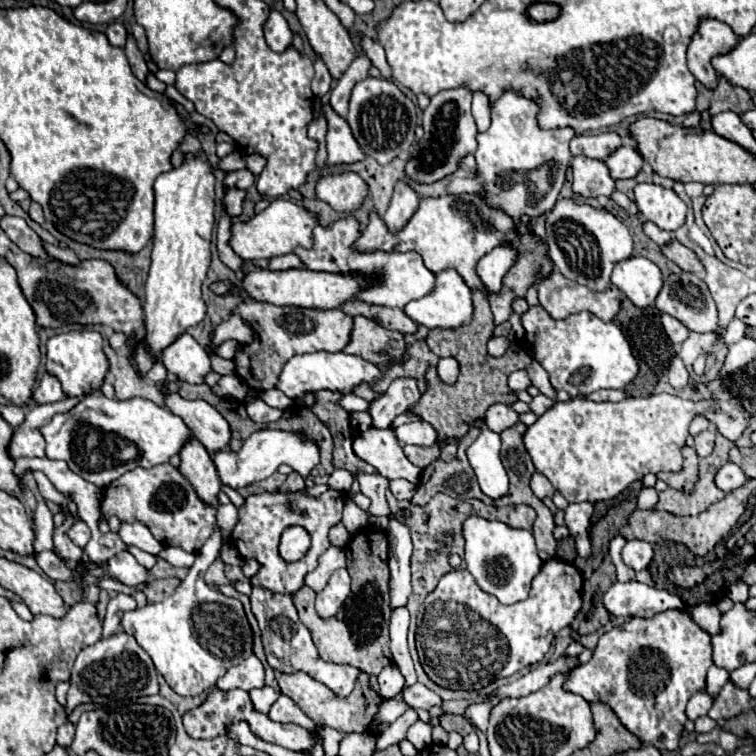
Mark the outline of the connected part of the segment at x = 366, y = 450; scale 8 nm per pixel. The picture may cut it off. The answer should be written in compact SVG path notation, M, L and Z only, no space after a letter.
M409 411L404 412L387 430L371 428L367 432L361 432L353 442L353 450L361 460L375 466L381 476L385 476L389 480L405 478L405 480L417 484L417 480L421 476L421 468L413 466L407 460L407 456L403 454L403 448L399 446L399 440L395 438L395 430L402 424L419 420L421 420L419 416Z

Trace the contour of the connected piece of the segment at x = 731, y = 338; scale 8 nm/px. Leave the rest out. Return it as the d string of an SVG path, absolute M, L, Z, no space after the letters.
M733 318L731 324L727 326L727 332L725 332L725 342L727 342L727 346L733 344L733 342L737 342L737 340L741 340L741 338L745 336L745 328L747 328L747 326L745 326L739 318Z

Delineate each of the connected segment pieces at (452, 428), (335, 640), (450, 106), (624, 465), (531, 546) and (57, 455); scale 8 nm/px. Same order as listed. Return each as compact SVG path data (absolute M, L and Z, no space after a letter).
M473 288L473 318L469 324L449 330L449 328L431 328L427 334L427 344L437 356L451 356L459 362L459 378L455 386L445 386L441 382L429 382L429 390L421 396L421 400L415 404L413 412L417 412L425 422L433 424L439 440L443 438L461 438L469 430L469 420L483 418L485 410L493 402L505 402L511 404L515 396L511 394L507 386L507 376L513 370L527 368L531 364L531 358L525 354L521 346L509 346L505 356L491 358L487 354L487 340L493 334L493 314L487 302L485 292L479 288Z
M373 528L357 532L347 550L347 570L351 580L357 582L357 590L351 596L351 612L341 612L333 618L321 618L315 610L315 592L305 586L293 594L293 604L301 622L309 628L319 656L335 664L351 664L367 674L379 674L383 666L391 664L389 652L389 566L387 566L387 540L385 534Z
M461 86L461 88L443 90L431 98L429 106L423 110L425 136L421 142L417 142L417 148L411 156L411 160L405 164L405 176L409 180L427 182L427 184L441 180L457 168L457 162L461 156L475 152L477 126L475 126L475 118L471 114L471 96L473 96L473 92L465 86Z
M651 394L647 398L625 398L621 402L593 402L587 398L571 398L569 402L557 400L535 424L527 426L523 434L525 448L535 468L549 478L567 502L597 502L619 496L631 482L641 480L647 472L677 472L681 470L681 446L685 444L689 424L695 414L713 418L713 426L735 442L749 426L745 412L737 408L733 400L707 398L707 400L683 400L671 394Z
M469 516L463 522L465 538L465 562L467 570L477 580L479 588L493 594L503 604L525 600L531 582L539 573L543 561L539 558L535 538L531 530L513 528L501 520L487 520L483 516Z
M101 392L85 396L69 412L53 416L53 420L41 428L47 442L47 458L63 460L67 466L85 478L87 482L103 488L125 472L141 466L153 468L169 462L173 454L193 436L185 422L171 414L167 408L153 404L145 398L105 398Z

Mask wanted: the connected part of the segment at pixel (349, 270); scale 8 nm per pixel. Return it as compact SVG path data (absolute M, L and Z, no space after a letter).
M349 214L339 218L337 222L323 226L317 224L313 228L313 248L295 248L295 256L305 264L307 270L321 270L331 274L357 274L371 280L369 286L357 292L357 298L367 304L403 308L409 300L425 296L429 288L433 288L433 272L423 266L423 260L417 252L361 252L355 248L355 242L361 238L359 220Z

